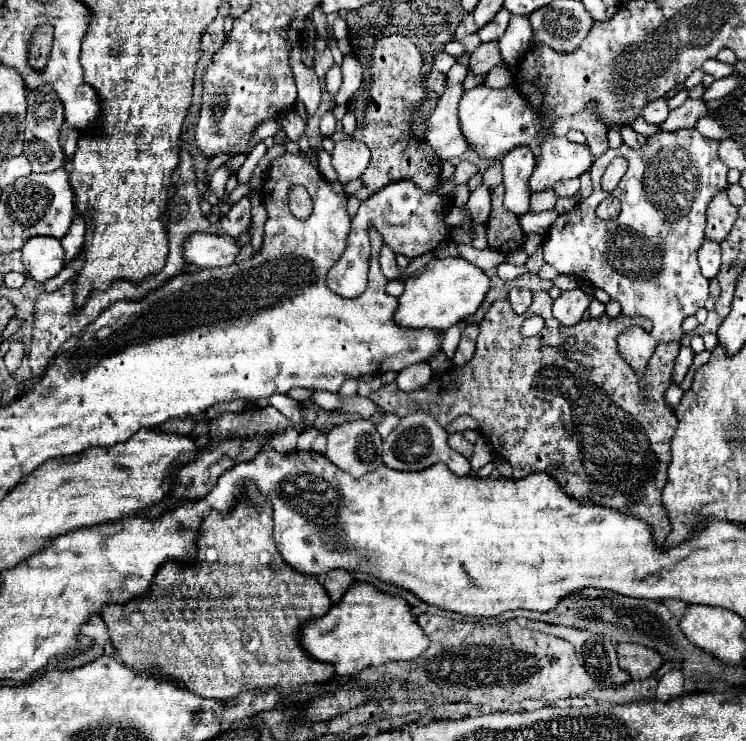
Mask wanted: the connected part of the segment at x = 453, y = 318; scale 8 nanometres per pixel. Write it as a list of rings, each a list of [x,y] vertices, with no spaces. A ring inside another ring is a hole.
[[[463,257],[431,259],[421,273],[409,276],[405,281],[405,291],[399,297],[399,307],[395,311],[395,321],[409,329],[435,329],[447,331],[457,321],[473,315],[483,303],[487,291],[491,289],[491,279],[477,265]]]

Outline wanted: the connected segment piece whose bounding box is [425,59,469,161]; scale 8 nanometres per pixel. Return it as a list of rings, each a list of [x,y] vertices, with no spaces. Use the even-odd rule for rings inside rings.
[[[457,59],[447,75],[449,75],[449,87],[443,93],[443,97],[439,97],[435,111],[427,117],[427,131],[425,131],[425,141],[433,147],[433,151],[439,155],[441,161],[459,157],[469,149],[465,145],[465,139],[461,139],[461,129],[457,123],[457,107],[463,95],[461,83],[467,75],[467,65],[463,65],[461,59]]]

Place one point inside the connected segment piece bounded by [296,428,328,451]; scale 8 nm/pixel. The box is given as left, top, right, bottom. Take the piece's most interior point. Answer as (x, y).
(306, 438)

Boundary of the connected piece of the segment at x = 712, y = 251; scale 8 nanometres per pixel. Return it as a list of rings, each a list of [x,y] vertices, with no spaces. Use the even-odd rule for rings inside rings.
[[[705,239],[703,245],[699,247],[697,255],[699,255],[699,265],[701,265],[703,275],[707,279],[715,277],[717,271],[719,271],[719,265],[721,265],[721,247],[719,247],[719,243],[715,243],[711,239]]]

